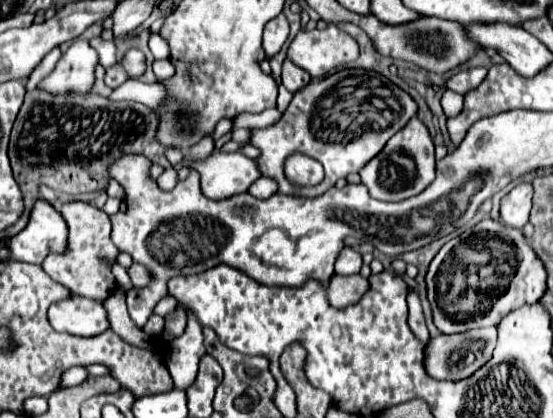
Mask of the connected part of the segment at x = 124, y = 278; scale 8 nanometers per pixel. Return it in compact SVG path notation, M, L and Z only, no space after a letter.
M114 263L114 265L112 265L112 273L114 273L114 277L116 277L118 285L120 285L124 291L128 291L128 289L132 287L132 283L130 283L130 277L128 277L128 273L126 273L126 269L124 269L122 265Z

